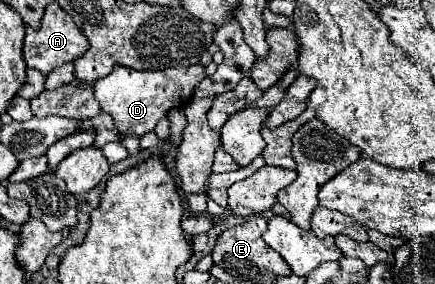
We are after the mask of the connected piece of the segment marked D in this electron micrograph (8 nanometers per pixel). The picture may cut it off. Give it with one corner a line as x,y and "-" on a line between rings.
195,64
193,68
169,68
159,72
139,72
125,66
115,66
113,72
97,82
93,82
95,98
101,104
101,112
109,114
115,122
115,128
121,134
143,136
155,128
155,124
167,116
171,108
185,106
191,96
193,88
205,78
205,68

